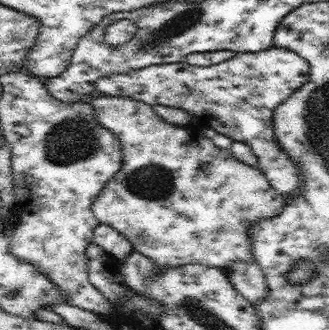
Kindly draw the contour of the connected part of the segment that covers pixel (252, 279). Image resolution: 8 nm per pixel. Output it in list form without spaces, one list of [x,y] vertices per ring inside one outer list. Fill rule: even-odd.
[[[230,264],[226,268],[226,274],[232,282],[232,286],[244,296],[244,300],[248,304],[258,304],[260,300],[266,298],[268,294],[268,286],[266,286],[266,278],[262,276],[262,268],[258,264]]]

